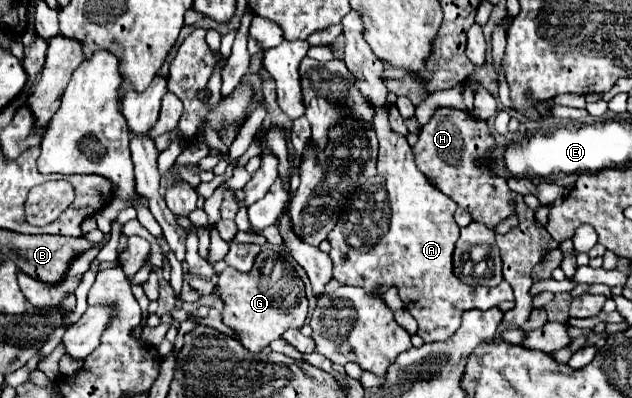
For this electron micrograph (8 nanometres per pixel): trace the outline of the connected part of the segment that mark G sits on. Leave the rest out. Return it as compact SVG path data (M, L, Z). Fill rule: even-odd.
M262 249L248 273L238 273L228 267L220 273L218 287L224 299L224 325L232 327L238 333L240 343L252 353L258 353L274 339L280 339L288 327L302 327L308 315L304 283L296 275L292 263L278 251Z

